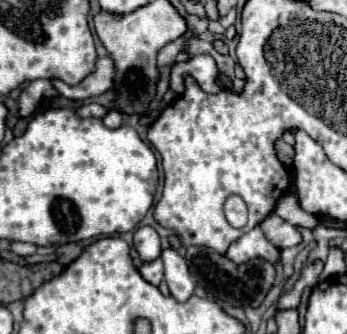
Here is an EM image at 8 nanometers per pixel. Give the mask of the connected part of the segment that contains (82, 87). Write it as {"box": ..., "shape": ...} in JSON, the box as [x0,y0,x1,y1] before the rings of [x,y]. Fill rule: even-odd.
{"box":[50,57,114,99],"shape":[[[98,57],[96,67],[90,75],[86,75],[78,85],[68,85],[62,79],[50,79],[52,85],[68,99],[88,99],[112,89],[114,63],[110,57]]]}

